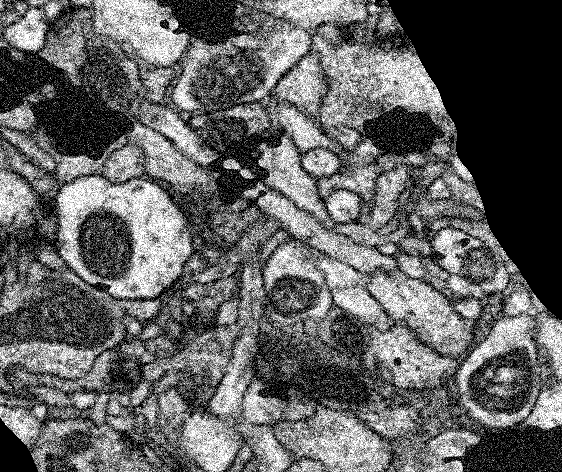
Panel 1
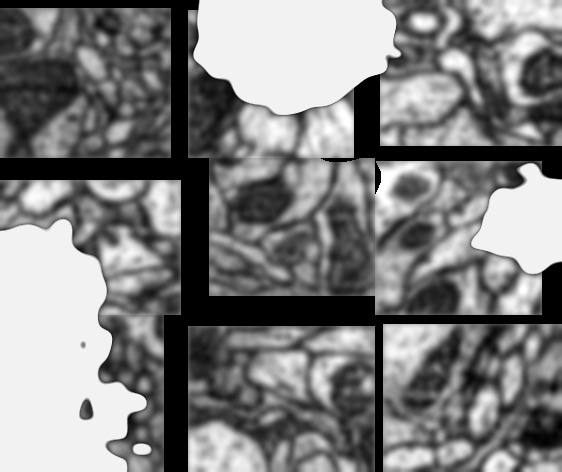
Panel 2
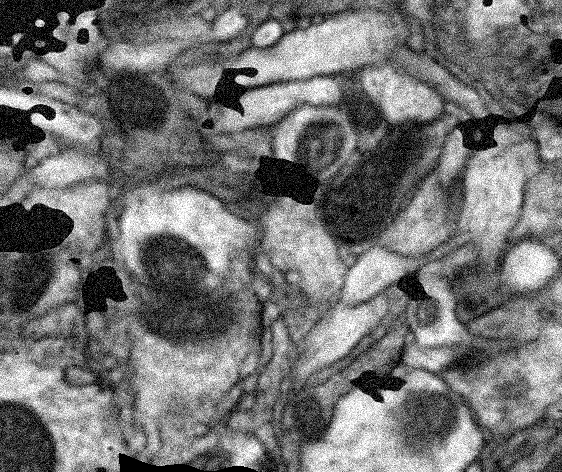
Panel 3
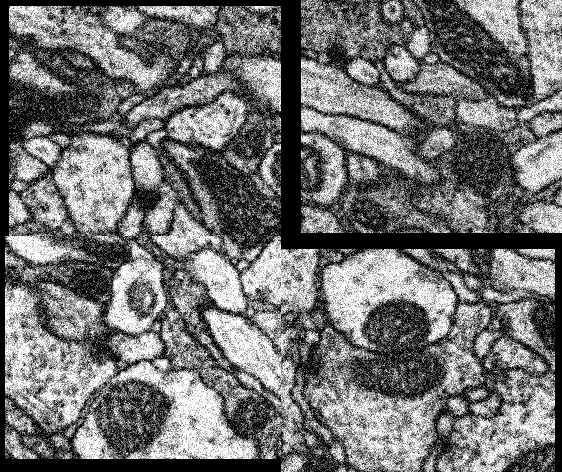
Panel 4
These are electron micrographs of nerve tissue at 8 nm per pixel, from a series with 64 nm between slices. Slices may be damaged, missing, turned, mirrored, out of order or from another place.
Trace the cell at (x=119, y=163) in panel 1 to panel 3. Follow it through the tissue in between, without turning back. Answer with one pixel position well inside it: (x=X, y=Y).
(x=189, y=348)

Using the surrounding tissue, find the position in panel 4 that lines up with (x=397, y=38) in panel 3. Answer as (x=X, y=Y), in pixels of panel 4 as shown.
(x=215, y=67)

